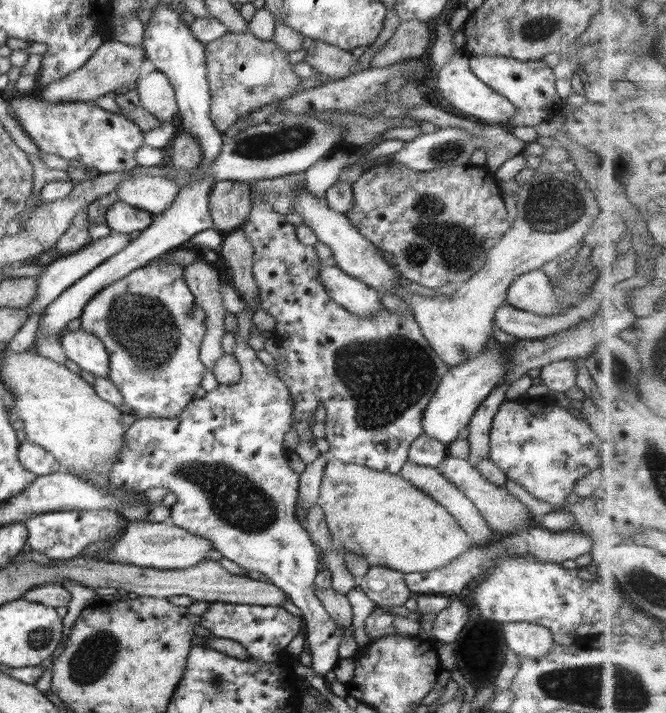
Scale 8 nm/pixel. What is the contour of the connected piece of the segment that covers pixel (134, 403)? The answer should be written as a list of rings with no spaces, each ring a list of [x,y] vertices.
[[[160,261],[159,263],[148,263],[142,268],[138,268],[127,274],[124,278],[113,282],[110,286],[105,287],[105,290],[100,290],[98,294],[92,297],[92,300],[84,307],[79,321],[81,322],[81,329],[97,336],[106,347],[109,354],[110,372],[109,379],[118,387],[118,390],[124,397],[124,404],[129,408],[132,408],[136,419],[138,418],[176,418],[177,415],[182,414],[185,411],[186,405],[194,399],[194,393],[200,388],[200,382],[202,380],[203,373],[207,372],[207,368],[202,364],[199,357],[199,350],[201,342],[207,331],[206,313],[203,308],[196,306],[196,309],[192,311],[195,306],[195,296],[189,289],[189,286],[184,280],[184,269],[178,263],[169,263],[168,261]]]

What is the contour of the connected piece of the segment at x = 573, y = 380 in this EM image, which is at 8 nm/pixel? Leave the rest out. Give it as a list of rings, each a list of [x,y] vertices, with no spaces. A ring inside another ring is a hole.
[[[573,359],[552,362],[540,369],[544,386],[552,392],[577,394],[577,372]]]

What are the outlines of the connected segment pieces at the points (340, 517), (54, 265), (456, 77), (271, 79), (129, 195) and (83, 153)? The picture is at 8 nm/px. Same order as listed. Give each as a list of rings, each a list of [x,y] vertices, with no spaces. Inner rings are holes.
[[[329,458],[324,465],[318,506],[324,512],[326,526],[331,534],[331,548],[322,553],[332,573],[332,590],[346,595],[357,586],[357,579],[344,566],[343,554],[352,551],[363,556],[370,566],[383,566],[403,573],[436,570],[446,566],[474,544],[470,535],[452,517],[452,514],[422,489],[406,482],[400,475],[390,475],[365,466],[352,465]]]
[[[111,231],[108,236],[90,242],[85,248],[80,249],[76,253],[70,253],[68,256],[52,257],[46,260],[46,269],[43,270],[35,281],[37,284],[34,300],[27,306],[27,314],[36,314],[42,308],[46,308],[52,304],[67,288],[70,288],[76,281],[80,280],[85,274],[94,270],[98,265],[108,260],[111,256],[124,251],[124,247],[130,243],[130,235],[123,235],[118,232]]]
[[[459,50],[444,66],[438,67],[438,95],[458,115],[476,117],[484,124],[503,124],[516,115],[516,106],[498,94],[491,86],[482,82],[469,67],[469,58]]]
[[[228,32],[205,46],[207,79],[212,100],[210,118],[218,130],[226,131],[238,118],[244,118],[259,108],[291,96],[301,84],[302,78],[294,72],[293,64],[286,59],[287,53],[271,41],[260,40],[248,32]]]
[[[129,176],[115,191],[120,201],[157,216],[172,206],[179,190],[177,182],[162,176]]]
[[[37,93],[15,94],[8,102],[29,140],[43,153],[78,160],[102,173],[129,171],[138,165],[136,151],[144,145],[144,131],[120,114],[106,112],[93,102],[44,102]]]

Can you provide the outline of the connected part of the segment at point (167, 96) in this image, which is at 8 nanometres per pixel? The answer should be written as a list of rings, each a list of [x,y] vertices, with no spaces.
[[[152,71],[140,78],[134,88],[139,94],[141,106],[162,123],[174,120],[178,114],[175,90],[169,78],[160,71]]]

